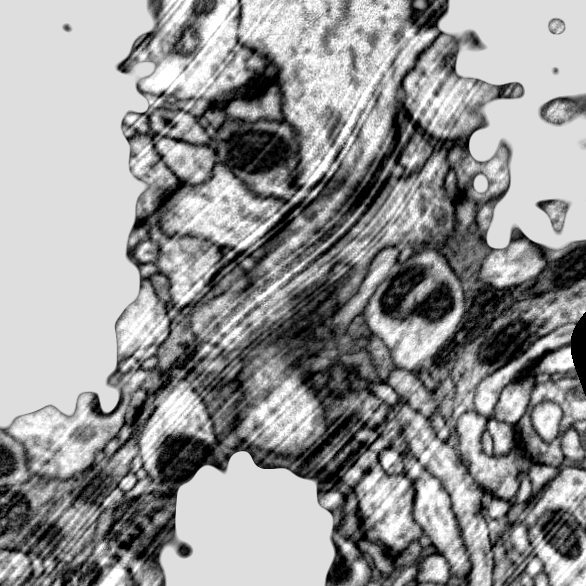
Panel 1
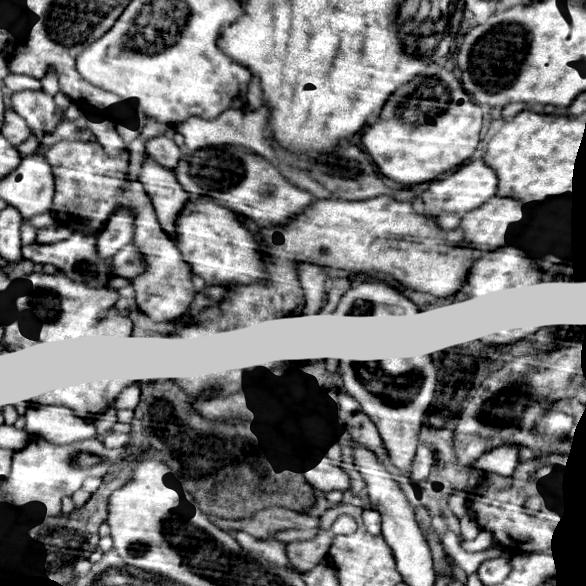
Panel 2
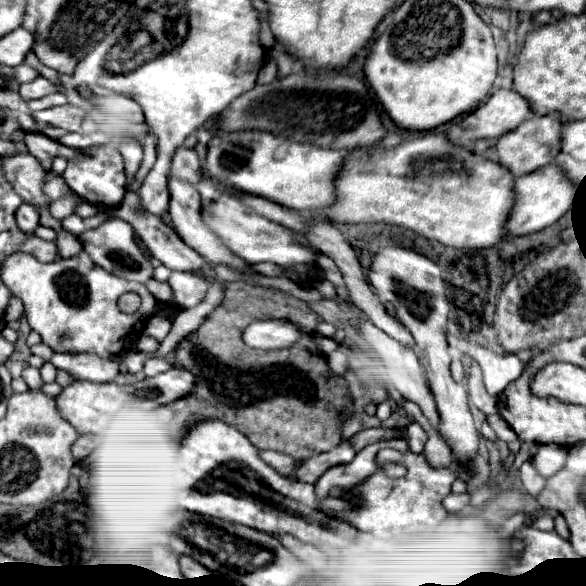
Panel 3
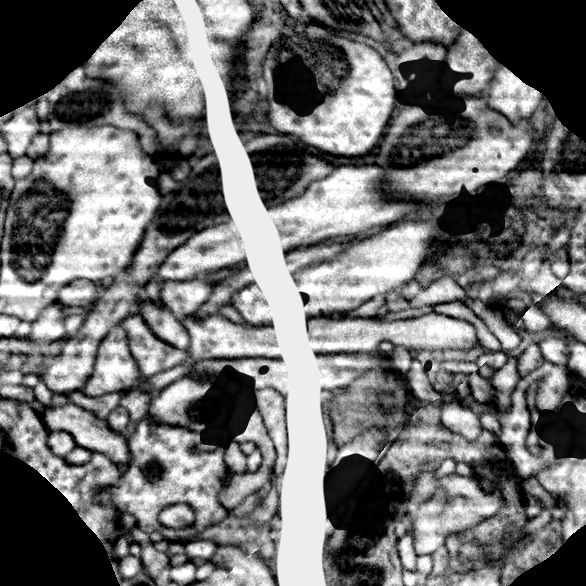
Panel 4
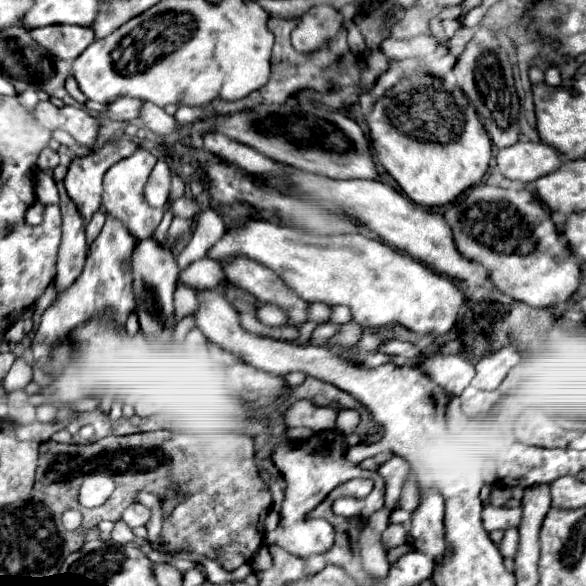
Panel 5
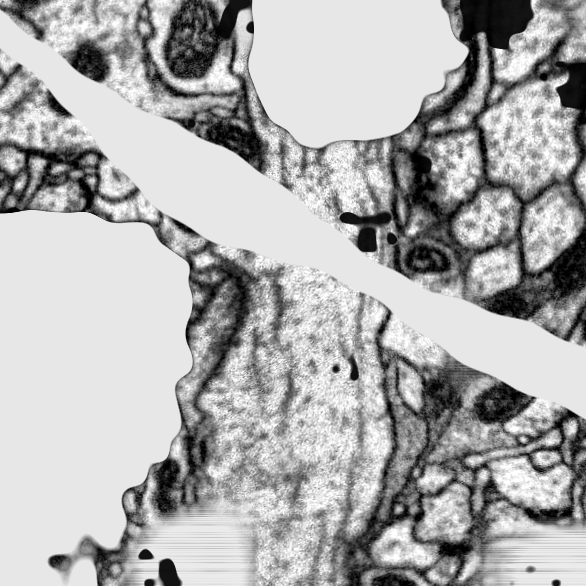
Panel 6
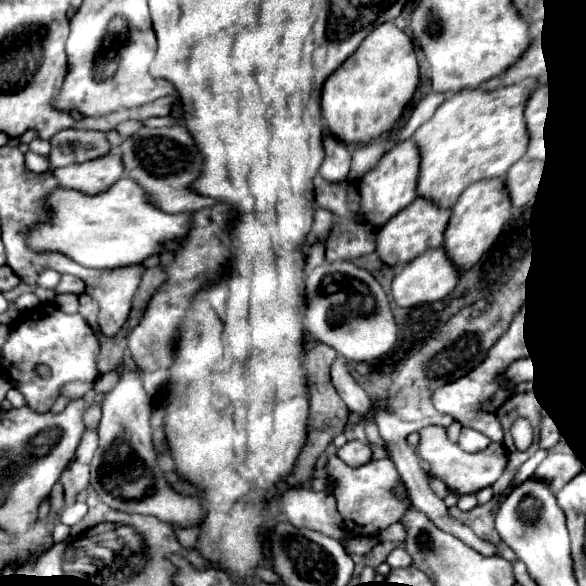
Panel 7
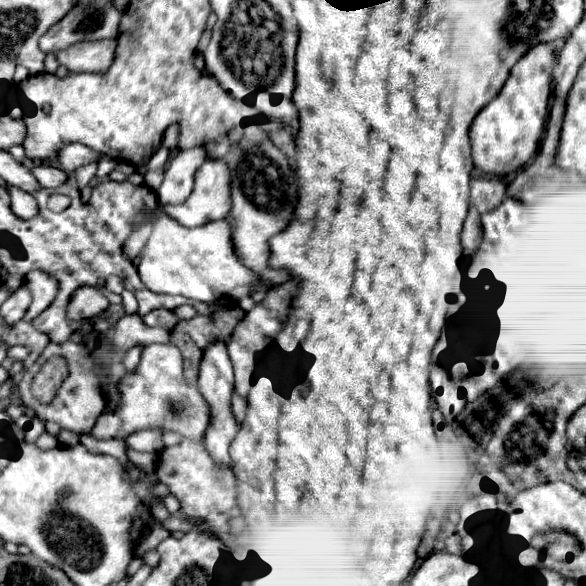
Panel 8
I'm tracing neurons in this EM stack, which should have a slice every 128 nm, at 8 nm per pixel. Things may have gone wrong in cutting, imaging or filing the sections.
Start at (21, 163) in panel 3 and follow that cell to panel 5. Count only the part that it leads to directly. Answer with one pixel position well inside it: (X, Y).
(72, 256)

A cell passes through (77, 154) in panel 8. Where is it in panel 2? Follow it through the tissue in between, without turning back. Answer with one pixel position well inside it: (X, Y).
(39, 110)

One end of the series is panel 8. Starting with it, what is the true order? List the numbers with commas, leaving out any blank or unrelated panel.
8, 6, 7, 1, 2, 3, 4, 5

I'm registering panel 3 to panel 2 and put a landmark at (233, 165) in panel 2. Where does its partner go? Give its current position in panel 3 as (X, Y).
(239, 149)

